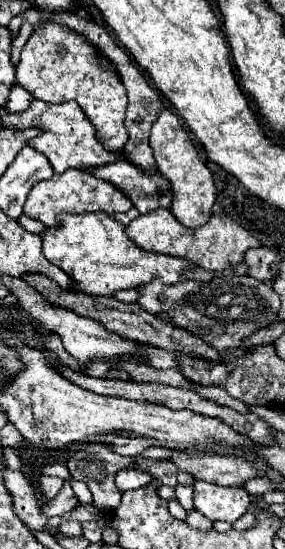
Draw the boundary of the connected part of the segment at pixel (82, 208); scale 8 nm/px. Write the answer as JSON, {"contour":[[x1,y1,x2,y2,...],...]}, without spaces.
{"contour":[[66,170,64,174,54,174,50,180,38,182,30,190,28,200,24,204,24,214,34,218,34,220,44,222,48,228,56,228,58,216,62,212,68,212,68,214,84,214,84,212,116,214,116,212,128,212,130,208,134,208,134,204,114,184,100,180,100,178,96,178,88,172,82,172,82,170]]}

